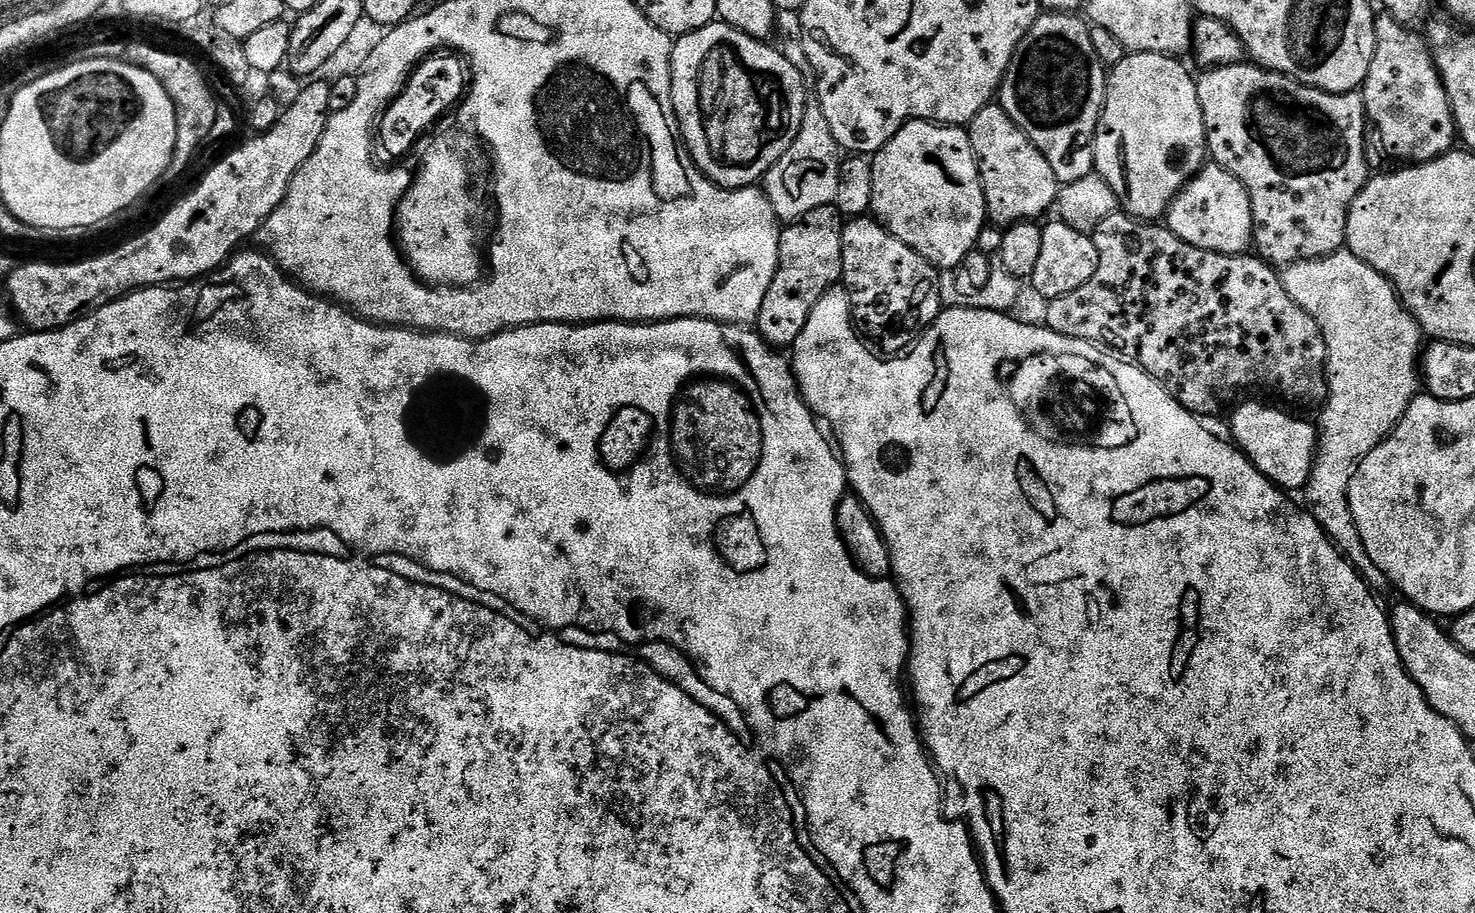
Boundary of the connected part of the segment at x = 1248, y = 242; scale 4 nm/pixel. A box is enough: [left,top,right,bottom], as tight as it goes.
[1166,163,1253,256]

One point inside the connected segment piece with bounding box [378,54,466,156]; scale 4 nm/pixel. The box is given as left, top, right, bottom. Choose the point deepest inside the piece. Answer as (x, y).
(435, 86)

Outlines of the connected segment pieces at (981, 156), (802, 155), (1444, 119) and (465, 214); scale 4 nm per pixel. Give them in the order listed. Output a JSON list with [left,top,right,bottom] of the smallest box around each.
[[966,102,1062,225],[762,99,842,222],[1362,14,1458,164],[394,136,486,288]]

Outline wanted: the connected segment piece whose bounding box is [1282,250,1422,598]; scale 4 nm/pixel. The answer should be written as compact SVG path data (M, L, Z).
M1341 250L1317 260L1300 260L1283 269L1282 279L1290 298L1318 322L1328 351L1328 398L1318 419L1318 447L1312 473L1306 485L1308 504L1306 510L1322 526L1329 540L1344 554L1344 559L1359 572L1376 598L1393 595L1392 583L1370 562L1366 546L1356 532L1356 524L1350 514L1348 491L1352 476L1360 460L1374 450L1396 429L1396 424L1406 414L1410 402L1418 394L1422 376L1418 365L1422 360L1422 333L1418 323L1396 293L1396 288L1378 270L1362 262L1353 252Z

